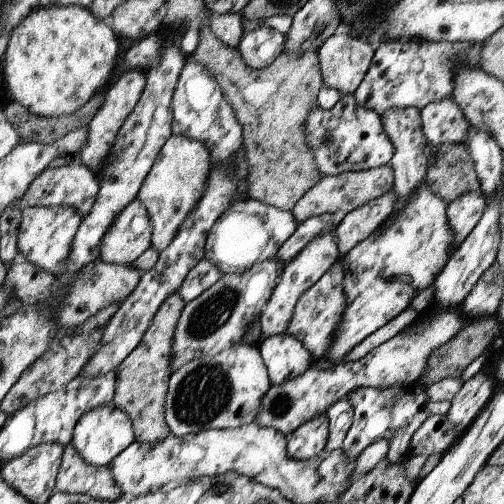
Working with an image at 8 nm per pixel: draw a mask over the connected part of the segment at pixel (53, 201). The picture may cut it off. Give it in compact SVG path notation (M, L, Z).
M70 164L62 168L50 168L30 184L29 191L23 196L22 201L30 207L57 207L70 206L82 217L82 220L90 214L99 191L99 181L84 164Z

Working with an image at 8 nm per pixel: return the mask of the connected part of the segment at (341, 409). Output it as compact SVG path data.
M347 397L340 398L338 402L334 402L326 413L329 417L329 442L325 450L342 449L342 445L350 426L352 426L354 408L350 404Z

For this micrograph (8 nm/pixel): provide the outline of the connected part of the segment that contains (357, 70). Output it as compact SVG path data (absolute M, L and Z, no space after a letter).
M334 33L327 38L318 49L320 65L322 69L322 80L325 80L326 88L338 90L342 96L354 94L357 88L364 82L365 76L372 66L376 47L362 37L354 37L352 34Z

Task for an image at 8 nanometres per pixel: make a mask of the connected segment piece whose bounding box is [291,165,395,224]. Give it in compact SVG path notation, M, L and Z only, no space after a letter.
M390 165L370 168L366 171L350 171L337 175L326 175L316 186L310 188L308 192L297 202L291 212L297 220L297 224L302 224L308 218L320 215L348 215L355 208L368 204L371 200L380 198L382 194L390 192L395 187L395 172Z

